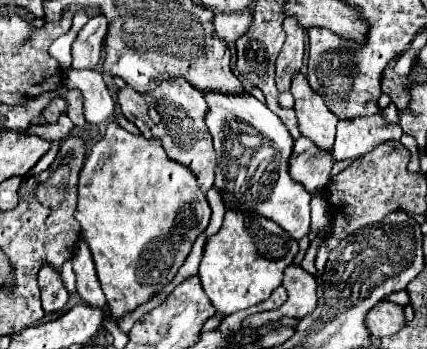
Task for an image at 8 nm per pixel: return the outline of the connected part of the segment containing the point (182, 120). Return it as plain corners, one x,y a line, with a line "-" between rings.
166,80
164,84
160,84
156,90
148,92
148,94
140,94
136,90
132,90
130,86
118,90
118,106
122,110
122,114
134,122
138,126
138,130
142,132
142,136
146,138
158,138
162,140
162,146
166,150
166,154
170,156
170,160
176,160
180,164
184,164
198,180
198,188
206,194
212,184
214,184
214,164
216,164
216,154
212,148
212,138
208,136
208,126
204,124
204,116
208,114
208,104
204,100
204,94
198,88
192,88
192,84
188,84
186,80

